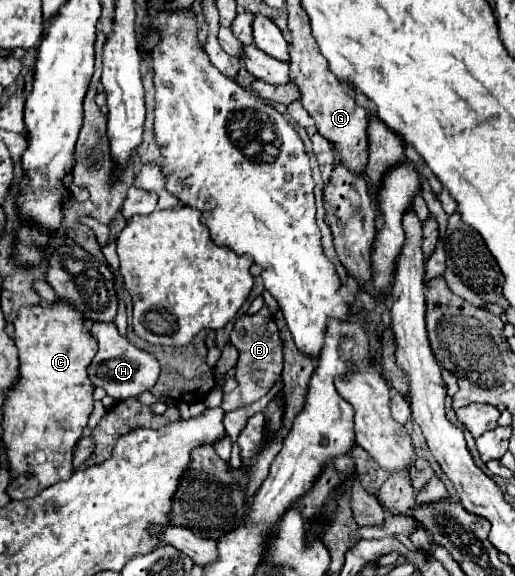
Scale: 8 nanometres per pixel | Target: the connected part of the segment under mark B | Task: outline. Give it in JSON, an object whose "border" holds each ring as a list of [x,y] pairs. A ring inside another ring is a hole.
{"border":[[[263,306],[253,316],[237,318],[233,332],[231,332],[231,342],[239,350],[239,362],[235,366],[235,378],[237,378],[239,386],[229,394],[223,394],[221,408],[225,412],[249,406],[249,404],[257,402],[259,398],[263,398],[273,388],[273,384],[279,380],[281,370],[283,370],[283,348],[281,348],[279,330],[277,330],[275,320],[271,318],[267,306]]]}

